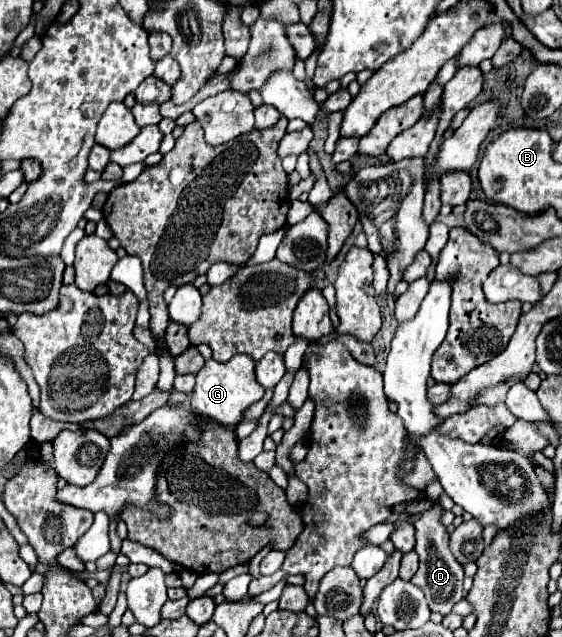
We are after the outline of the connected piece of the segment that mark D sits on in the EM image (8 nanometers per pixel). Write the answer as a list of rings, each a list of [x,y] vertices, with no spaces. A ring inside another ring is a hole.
[[[432,480],[428,484],[428,488],[424,490],[426,498],[434,500],[436,506],[430,508],[428,512],[424,512],[420,516],[420,520],[414,524],[416,528],[416,554],[420,556],[420,568],[414,574],[414,578],[410,580],[412,584],[416,584],[418,588],[422,588],[428,606],[432,612],[440,612],[442,616],[452,612],[452,606],[456,602],[460,602],[464,598],[464,588],[462,588],[462,580],[464,580],[464,570],[458,564],[458,560],[454,558],[454,554],[450,552],[448,546],[448,532],[446,528],[440,524],[440,514],[442,514],[442,506],[438,502],[438,496],[444,492],[444,488],[438,484],[438,480]]]

